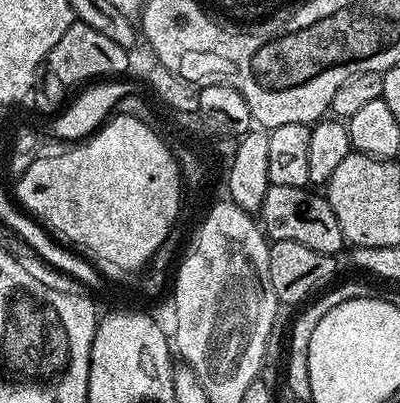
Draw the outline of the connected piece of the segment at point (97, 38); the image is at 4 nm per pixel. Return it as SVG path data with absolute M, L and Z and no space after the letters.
M78 22L71 24L69 30L65 30L65 34L61 34L57 46L53 46L53 50L49 50L47 55L45 67L41 72L41 83L37 88L40 106L55 108L54 110L62 109L68 99L67 91L70 88L78 89L88 82L98 81L100 78L122 77L127 71L127 51L128 49L117 46L117 42L105 38L105 34L93 30L93 26L85 26Z

